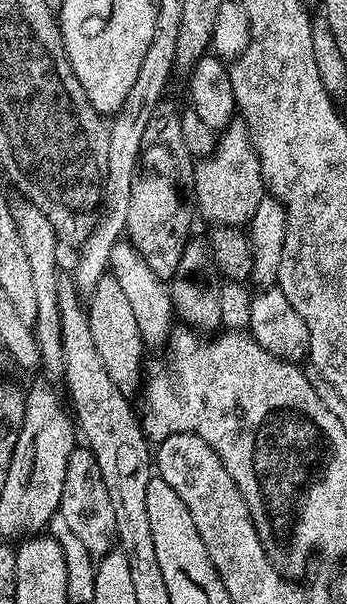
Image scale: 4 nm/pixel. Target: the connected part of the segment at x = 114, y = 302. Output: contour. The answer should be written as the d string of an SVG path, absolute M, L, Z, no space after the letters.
M108 274L101 278L101 282L97 282L97 290L93 290L93 294L86 301L85 315L89 322L89 334L93 338L93 346L97 346L101 366L105 366L105 374L113 378L113 386L117 386L124 394L138 393L145 376L145 364L143 368L145 345L127 295L121 291L115 276Z

